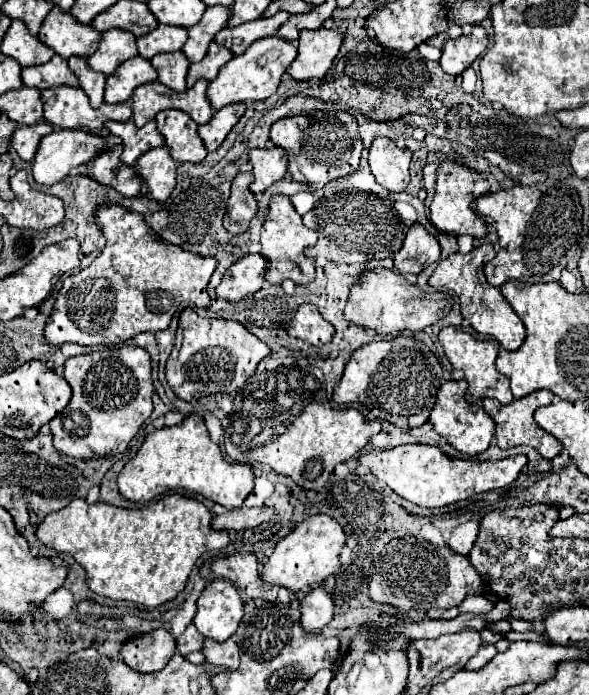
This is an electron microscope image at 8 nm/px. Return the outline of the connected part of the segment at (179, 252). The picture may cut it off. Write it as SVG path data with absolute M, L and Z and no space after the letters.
M120 204L100 206L96 218L106 246L86 270L64 280L44 326L46 344L60 346L74 342L86 346L116 346L142 332L166 330L182 302L192 302L200 308L210 306L206 288L218 266L214 258L196 256L180 246L166 244L148 228L138 212L124 210Z

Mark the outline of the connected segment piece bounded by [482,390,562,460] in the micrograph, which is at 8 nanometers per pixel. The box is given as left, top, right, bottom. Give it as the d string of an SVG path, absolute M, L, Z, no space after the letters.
M536 390L536 394L528 394L524 398L518 398L514 402L510 402L508 406L502 406L500 402L496 402L496 398L488 398L482 402L482 408L494 418L496 422L496 440L498 440L498 446L500 448L508 448L508 446L520 446L520 444L526 444L526 446L532 446L536 448L542 458L546 460L552 460L556 454L560 454L562 450L562 444L552 438L546 430L540 430L540 426L536 424L534 420L534 412L536 408L544 406L544 404L550 404L554 400L554 394L550 390Z

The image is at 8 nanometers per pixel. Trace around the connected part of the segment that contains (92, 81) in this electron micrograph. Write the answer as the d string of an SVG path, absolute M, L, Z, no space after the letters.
M68 58L70 70L78 76L80 88L90 98L90 104L98 108L104 102L104 86L106 86L106 74L100 74L92 70L86 62L86 58Z

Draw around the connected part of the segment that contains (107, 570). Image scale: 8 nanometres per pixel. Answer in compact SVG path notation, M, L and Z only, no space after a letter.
M182 494L164 496L160 502L152 502L142 508L118 508L106 502L88 504L86 500L80 498L72 500L64 510L48 514L44 522L38 526L36 536L48 548L74 556L74 560L86 570L88 586L96 594L102 594L112 600L130 600L146 608L156 608L176 598L184 590L194 562L204 552L224 548L230 542L228 532L212 530L210 520L212 514L202 502Z

